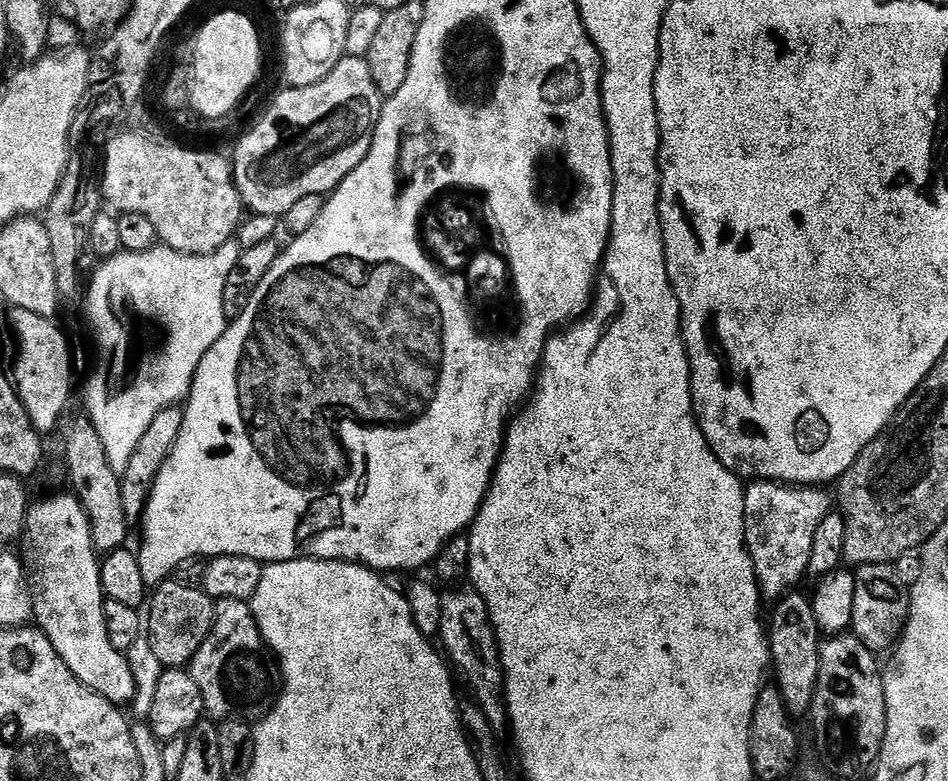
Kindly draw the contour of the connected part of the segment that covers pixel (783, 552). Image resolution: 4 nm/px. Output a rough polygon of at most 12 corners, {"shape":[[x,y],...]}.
{"shape":[[758,480],[744,489],[744,533],[765,601],[801,587],[820,486]]}

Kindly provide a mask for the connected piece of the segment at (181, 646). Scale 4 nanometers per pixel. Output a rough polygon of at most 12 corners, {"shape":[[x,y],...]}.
{"shape":[[176,578],[147,601],[146,644],[164,668],[191,665],[212,628],[207,592]]}

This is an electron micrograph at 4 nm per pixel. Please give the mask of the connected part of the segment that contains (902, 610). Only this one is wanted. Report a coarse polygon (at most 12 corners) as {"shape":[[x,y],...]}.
{"shape":[[891,564],[855,569],[850,632],[873,654],[895,649],[910,588]]}

